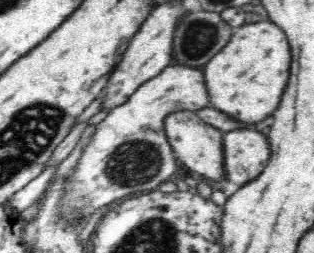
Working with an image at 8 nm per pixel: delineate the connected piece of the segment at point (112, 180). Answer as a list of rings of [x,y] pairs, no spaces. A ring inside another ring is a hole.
[[[173,63],[173,65],[163,69],[158,77],[142,84],[126,100],[126,103],[113,108],[102,122],[96,124],[94,134],[85,145],[82,158],[73,169],[65,187],[61,213],[69,221],[78,221],[80,217],[83,221],[87,221],[93,211],[104,207],[104,205],[111,207],[126,197],[157,189],[160,183],[164,183],[170,179],[170,175],[176,173],[175,153],[164,131],[166,115],[182,110],[198,111],[204,107],[210,107],[206,83],[202,79],[202,71],[193,67]]]

